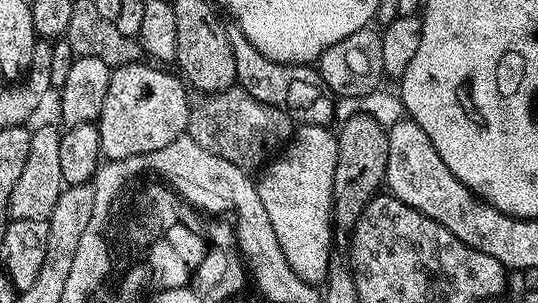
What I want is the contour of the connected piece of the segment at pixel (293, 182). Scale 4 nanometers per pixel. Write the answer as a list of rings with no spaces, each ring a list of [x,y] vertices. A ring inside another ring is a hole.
[[[303,124],[294,129],[282,152],[266,163],[256,179],[261,206],[272,223],[273,232],[277,235],[278,245],[281,246],[286,261],[303,281],[316,286],[326,281],[333,259],[332,188],[336,164],[336,133],[326,125]]]

